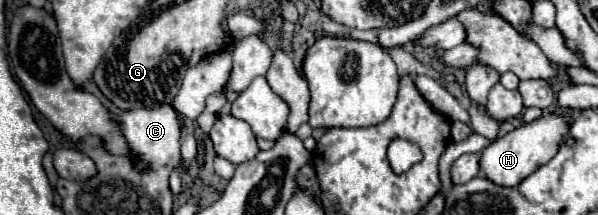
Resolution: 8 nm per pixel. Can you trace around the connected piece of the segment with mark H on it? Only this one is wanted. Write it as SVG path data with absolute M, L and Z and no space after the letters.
M549 112L529 124L521 124L519 128L505 134L503 138L497 138L483 150L481 172L485 174L485 178L497 182L499 186L517 186L533 170L549 162L559 152L561 144L567 146L573 144L573 138L569 136L569 128L571 128L571 120L557 112Z

